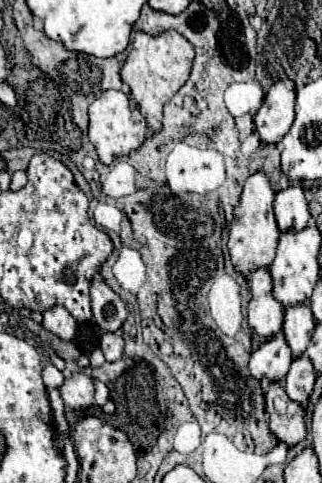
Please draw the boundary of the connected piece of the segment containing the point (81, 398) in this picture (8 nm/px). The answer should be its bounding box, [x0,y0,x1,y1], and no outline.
[60,373,94,410]

